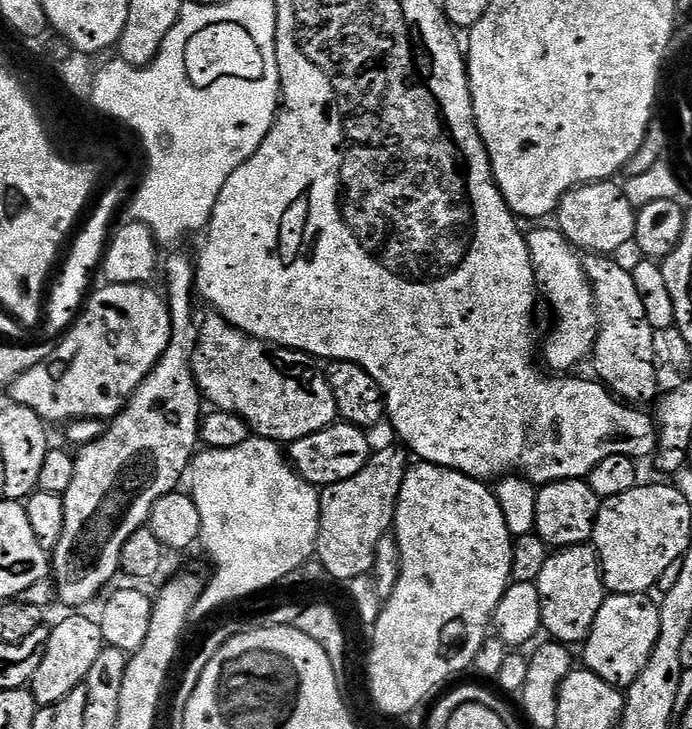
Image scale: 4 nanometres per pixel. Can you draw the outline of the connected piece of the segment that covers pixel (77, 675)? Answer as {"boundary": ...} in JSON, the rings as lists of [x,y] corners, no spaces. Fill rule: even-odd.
{"boundary":[[[80,614],[68,615],[72,616],[51,625],[40,661],[31,669],[30,691],[37,705],[44,710],[52,709],[62,702],[62,698],[66,698],[66,694],[70,694],[70,690],[81,687],[87,681],[91,667],[98,662],[98,656],[106,647],[99,623],[93,617],[91,620],[88,616],[76,616]]]}

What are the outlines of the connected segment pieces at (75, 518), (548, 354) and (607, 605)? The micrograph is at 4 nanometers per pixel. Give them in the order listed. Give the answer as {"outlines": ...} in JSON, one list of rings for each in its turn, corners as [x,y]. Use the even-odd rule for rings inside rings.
{"outlines":[[[[172,256],[169,258],[168,261],[165,262],[165,264],[163,261],[162,270],[163,266],[164,266],[164,284],[166,287],[168,287],[168,292],[166,291],[166,299],[168,301],[168,313],[170,314],[170,318],[172,319],[172,341],[168,343],[168,349],[164,351],[164,353],[162,354],[162,358],[158,363],[156,363],[152,373],[148,377],[146,377],[145,380],[143,380],[143,382],[140,383],[140,385],[138,386],[138,390],[135,392],[135,394],[133,396],[128,397],[128,402],[127,404],[124,405],[123,410],[121,410],[120,413],[118,413],[116,416],[112,417],[110,423],[107,425],[105,433],[102,434],[102,436],[98,438],[96,441],[91,441],[89,442],[89,444],[85,444],[83,445],[83,447],[79,449],[80,456],[78,452],[78,455],[75,457],[76,473],[74,474],[74,478],[72,479],[72,484],[67,490],[65,490],[65,492],[62,493],[64,498],[64,525],[62,526],[62,538],[58,538],[58,542],[56,543],[55,548],[51,549],[50,552],[50,576],[51,579],[54,581],[54,592],[55,595],[58,597],[58,600],[61,600],[61,602],[64,604],[69,604],[69,606],[72,607],[69,609],[72,610],[79,609],[76,608],[79,606],[79,604],[90,603],[91,600],[94,599],[95,596],[98,595],[99,592],[102,591],[103,588],[106,587],[107,584],[110,583],[111,580],[115,578],[115,576],[118,576],[118,573],[120,572],[120,559],[122,558],[122,546],[126,546],[126,538],[130,538],[130,534],[134,534],[134,530],[138,530],[139,528],[143,528],[145,527],[145,525],[147,525],[148,516],[152,512],[152,507],[154,506],[154,502],[158,502],[158,498],[162,498],[166,494],[170,494],[171,492],[177,491],[179,484],[176,483],[178,483],[180,479],[182,479],[182,481],[185,479],[186,473],[189,471],[189,464],[191,464],[193,457],[196,456],[198,452],[198,445],[201,443],[200,421],[202,419],[202,411],[200,412],[200,404],[202,405],[202,397],[200,394],[200,387],[196,385],[196,376],[192,372],[192,365],[190,363],[190,353],[194,347],[194,316],[192,320],[192,296],[194,300],[194,289],[196,287],[196,269],[194,267],[193,261],[191,259],[187,260],[187,258],[184,256]]],[[[536,226],[533,228],[536,228],[533,230],[533,232],[531,233],[530,231],[527,233],[526,239],[528,241],[528,249],[530,250],[530,254],[532,255],[532,265],[534,267],[536,267],[536,283],[538,285],[538,292],[539,295],[541,297],[544,296],[546,299],[548,299],[548,304],[550,307],[552,307],[552,316],[554,319],[556,319],[556,321],[553,322],[552,324],[552,333],[549,334],[548,337],[545,338],[543,337],[542,340],[542,360],[544,363],[544,360],[546,363],[549,364],[551,369],[551,371],[553,373],[556,374],[568,374],[571,373],[573,371],[572,368],[575,366],[575,364],[580,364],[585,361],[587,361],[589,359],[590,353],[592,351],[592,345],[595,344],[596,342],[596,306],[595,304],[593,304],[592,302],[592,288],[589,287],[588,285],[588,280],[586,277],[584,277],[584,266],[581,260],[581,257],[578,255],[577,249],[575,247],[573,247],[573,245],[569,244],[568,239],[562,235],[562,233],[560,232],[560,229],[555,227],[555,226],[549,226],[549,228],[540,228],[540,227],[544,227],[544,226]]],[[[642,592],[605,595],[602,610],[598,610],[592,630],[586,637],[587,643],[592,643],[592,657],[587,667],[603,676],[609,684],[627,685],[630,680],[628,672],[638,674],[650,658],[660,633],[660,604],[652,598]]]]}

